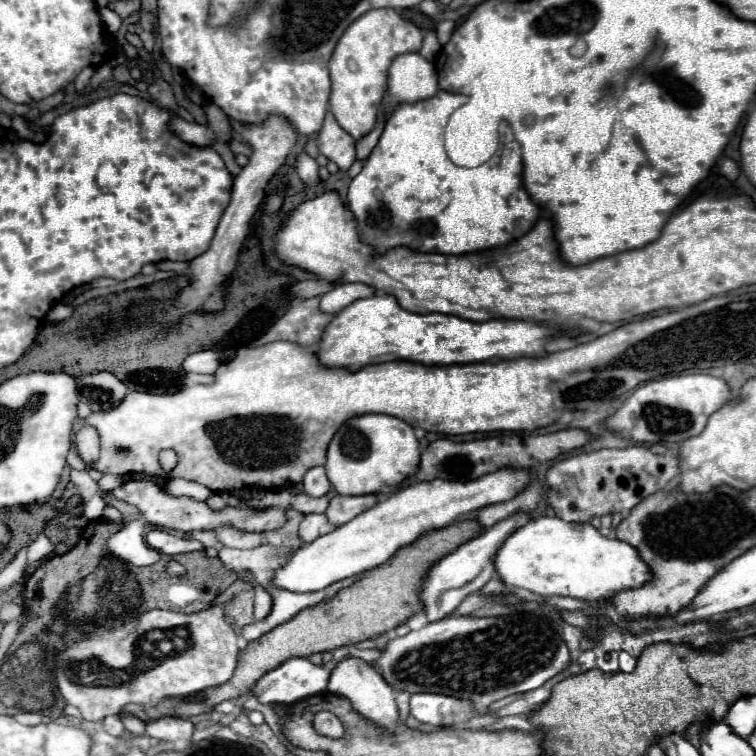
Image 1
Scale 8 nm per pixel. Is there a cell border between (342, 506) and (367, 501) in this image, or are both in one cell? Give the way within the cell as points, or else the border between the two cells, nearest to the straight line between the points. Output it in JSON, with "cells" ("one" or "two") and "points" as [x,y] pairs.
{"cells":"one","points":[[354,504]]}

